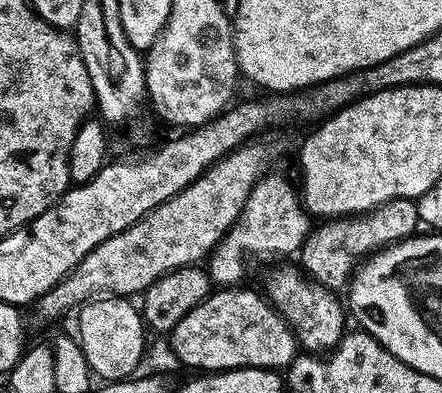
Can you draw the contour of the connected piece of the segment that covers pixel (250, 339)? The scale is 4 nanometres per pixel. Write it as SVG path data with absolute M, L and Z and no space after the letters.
M226 287L211 292L206 300L192 310L169 334L168 344L178 356L179 363L187 369L198 369L199 374L213 375L231 373L234 369L272 369L285 371L300 356L300 346L289 323L274 309L270 301L260 292L253 293L247 287Z

